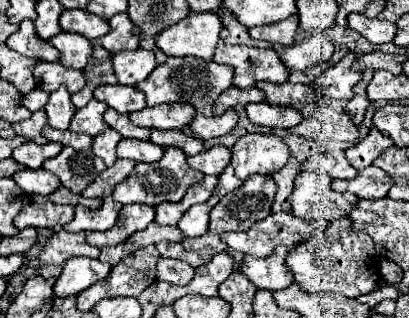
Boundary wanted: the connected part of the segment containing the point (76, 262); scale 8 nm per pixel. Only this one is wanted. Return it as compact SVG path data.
M71 258L63 266L63 274L57 278L53 292L55 296L77 296L95 282L101 282L109 274L111 266L93 258Z

